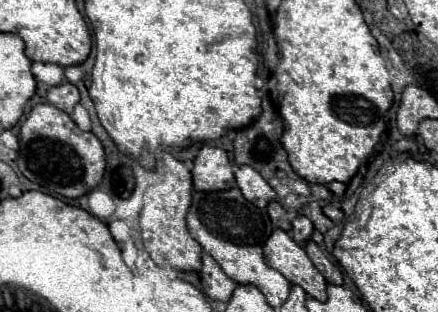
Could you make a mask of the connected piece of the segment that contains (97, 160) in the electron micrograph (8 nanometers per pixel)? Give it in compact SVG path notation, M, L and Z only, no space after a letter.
M49 103L35 105L19 129L19 171L51 193L77 199L89 193L105 173L103 145L91 131L81 131L73 119Z

